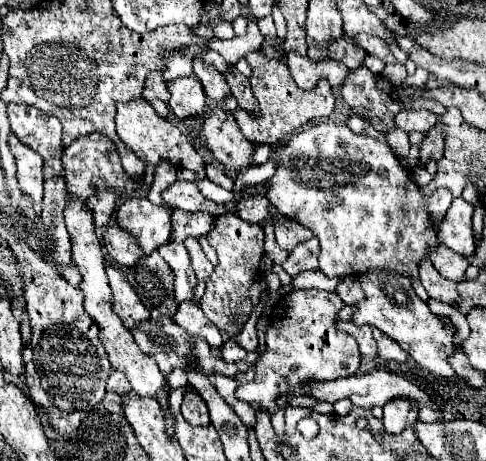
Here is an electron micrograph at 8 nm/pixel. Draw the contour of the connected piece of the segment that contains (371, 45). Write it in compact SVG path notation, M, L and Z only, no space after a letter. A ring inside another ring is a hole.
M357 34L357 36L353 36L351 40L353 40L357 46L361 46L363 50L367 50L369 56L377 56L377 58L381 58L383 62L397 62L395 56L391 54L387 42L381 40L381 38L375 38L375 36L369 36L369 34Z

